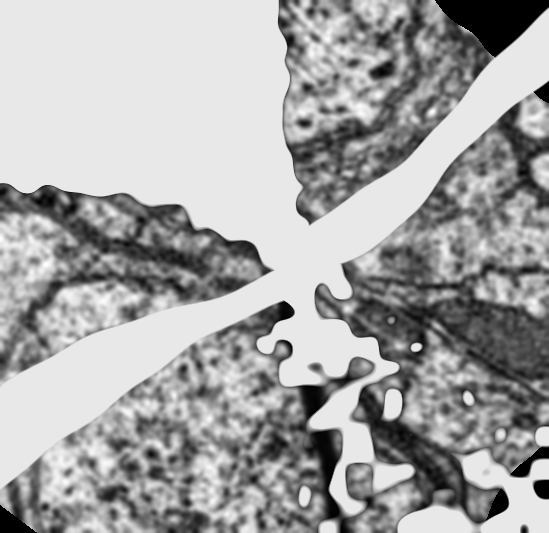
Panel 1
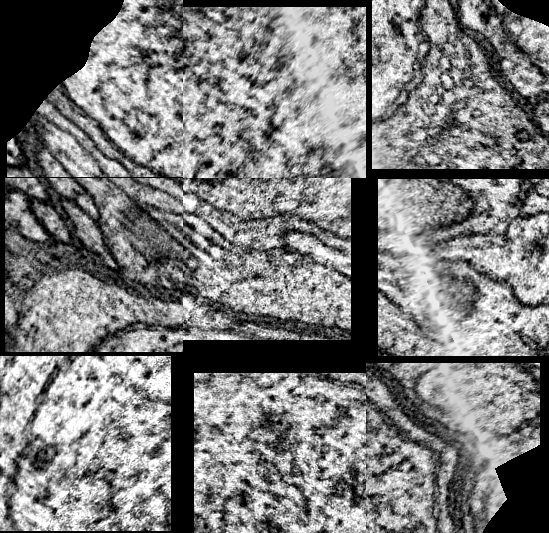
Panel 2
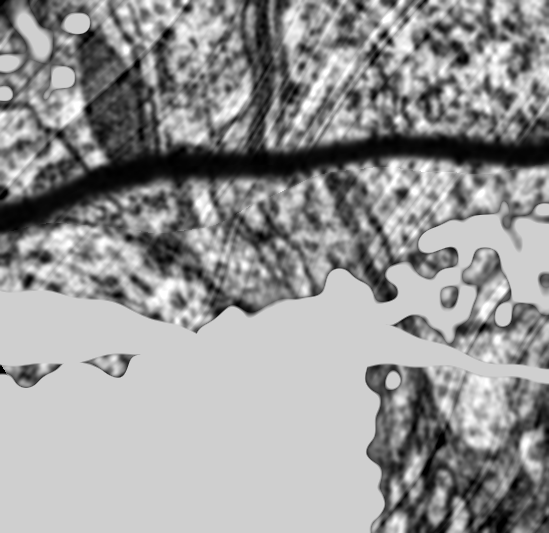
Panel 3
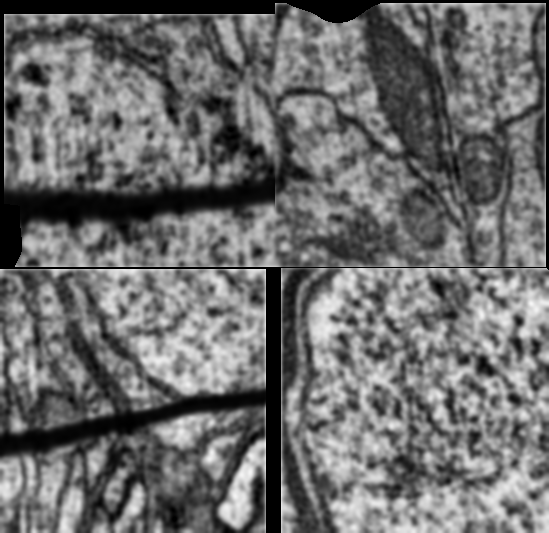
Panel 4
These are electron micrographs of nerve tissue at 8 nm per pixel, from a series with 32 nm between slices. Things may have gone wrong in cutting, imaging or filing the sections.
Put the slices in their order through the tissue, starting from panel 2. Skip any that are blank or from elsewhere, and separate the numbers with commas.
2, 3, 4, 1

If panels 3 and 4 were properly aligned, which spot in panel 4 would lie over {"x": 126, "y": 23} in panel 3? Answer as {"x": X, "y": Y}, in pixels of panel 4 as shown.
{"x": 418, "y": 12}

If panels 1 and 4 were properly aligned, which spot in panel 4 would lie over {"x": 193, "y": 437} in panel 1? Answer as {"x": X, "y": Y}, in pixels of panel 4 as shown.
{"x": 480, "y": 531}

